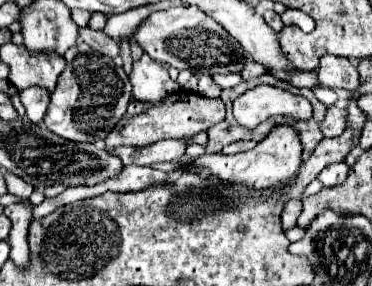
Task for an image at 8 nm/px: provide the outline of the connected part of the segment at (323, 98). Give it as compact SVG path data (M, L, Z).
M323 86L313 88L313 94L315 94L315 98L317 98L319 102L323 102L325 108L333 106L333 104L337 102L337 98L339 98L339 94L337 94L335 90L331 90L331 88L323 88Z

